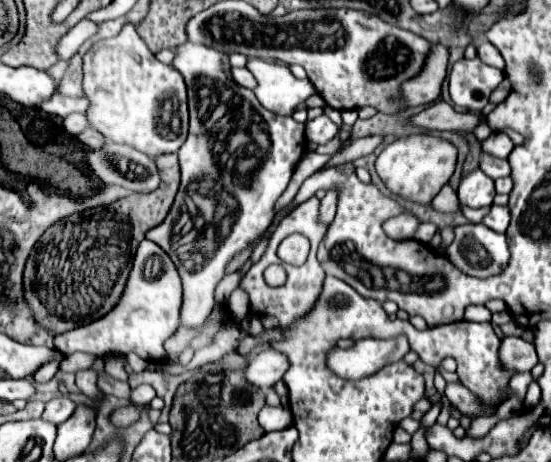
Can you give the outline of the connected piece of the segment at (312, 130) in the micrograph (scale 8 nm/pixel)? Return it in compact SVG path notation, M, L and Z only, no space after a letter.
M325 114L319 116L319 118L315 118L315 120L311 120L307 124L307 128L305 128L307 138L311 142L315 142L315 144L327 144L337 132L339 132L339 126L333 124Z

